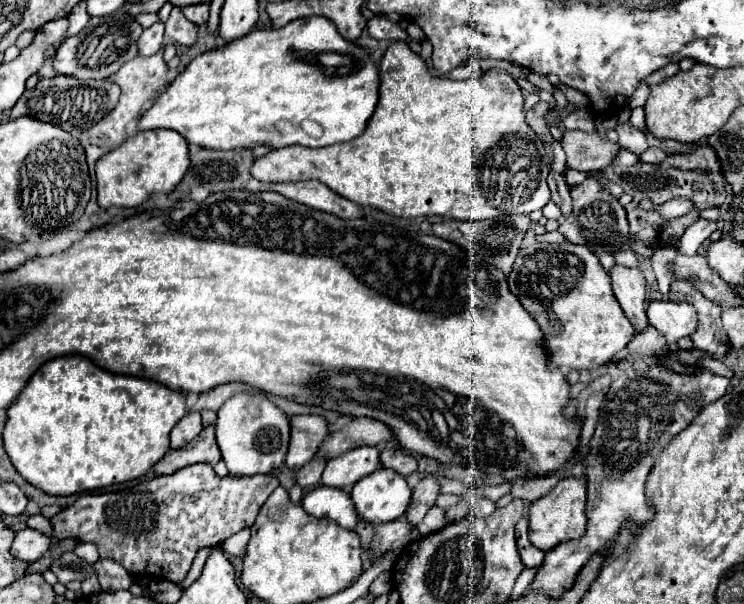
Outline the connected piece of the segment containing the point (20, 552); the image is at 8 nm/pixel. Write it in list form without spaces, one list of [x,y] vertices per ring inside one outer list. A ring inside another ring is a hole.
[[[22,530],[16,534],[14,542],[12,542],[12,548],[10,548],[10,554],[18,560],[24,560],[24,562],[34,562],[38,560],[40,556],[44,556],[44,552],[50,548],[50,538],[38,530]]]

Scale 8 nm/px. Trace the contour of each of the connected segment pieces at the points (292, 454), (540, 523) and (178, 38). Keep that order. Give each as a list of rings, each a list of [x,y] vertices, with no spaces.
[[[314,414],[290,416],[290,448],[286,466],[290,470],[302,468],[318,452],[322,440],[328,436],[328,422]]]
[[[562,478],[546,496],[530,504],[528,524],[530,524],[530,542],[548,552],[564,540],[576,540],[584,536],[586,528],[586,480],[584,478]]]
[[[172,8],[170,18],[166,22],[166,36],[176,44],[192,46],[198,36],[198,26],[192,26],[180,8]]]

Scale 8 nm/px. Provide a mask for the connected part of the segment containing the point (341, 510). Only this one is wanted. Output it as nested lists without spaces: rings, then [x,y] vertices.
[[[316,486],[302,498],[302,506],[314,518],[328,518],[350,530],[356,526],[356,510],[352,498],[340,488]]]

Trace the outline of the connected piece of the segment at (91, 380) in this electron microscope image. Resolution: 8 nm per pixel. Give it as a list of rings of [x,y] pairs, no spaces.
[[[76,354],[48,360],[8,408],[4,448],[18,474],[54,496],[68,496],[144,476],[170,448],[170,430],[186,416],[184,394],[142,378],[118,376]]]

